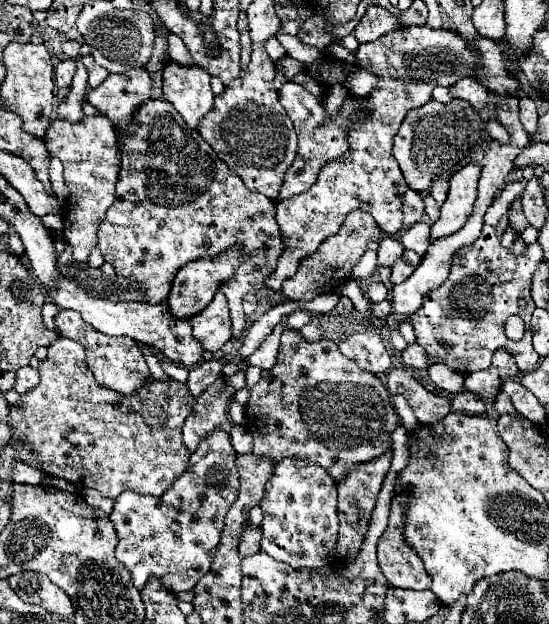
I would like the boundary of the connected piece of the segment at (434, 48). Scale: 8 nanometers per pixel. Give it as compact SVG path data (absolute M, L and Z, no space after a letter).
M422 26L394 30L370 44L360 44L356 52L360 68L372 70L380 76L380 82L368 96L372 116L366 122L352 124L348 134L348 154L326 164L308 192L276 204L276 222L282 230L284 252L278 258L276 268L266 278L266 286L270 290L280 292L282 282L294 276L300 260L312 254L316 246L330 234L336 234L350 210L366 210L390 236L402 230L402 198L408 190L408 184L398 168L396 158L392 156L392 138L396 136L406 112L426 104L436 84L452 86L458 82L458 78L474 76L500 96L516 96L522 84L508 70L508 60L498 44L490 38L482 38L474 42L474 46L478 46L482 54L482 70L478 70L476 56L464 48L462 38L458 38L458 34L450 34L450 30L444 28L430 30L428 26Z

